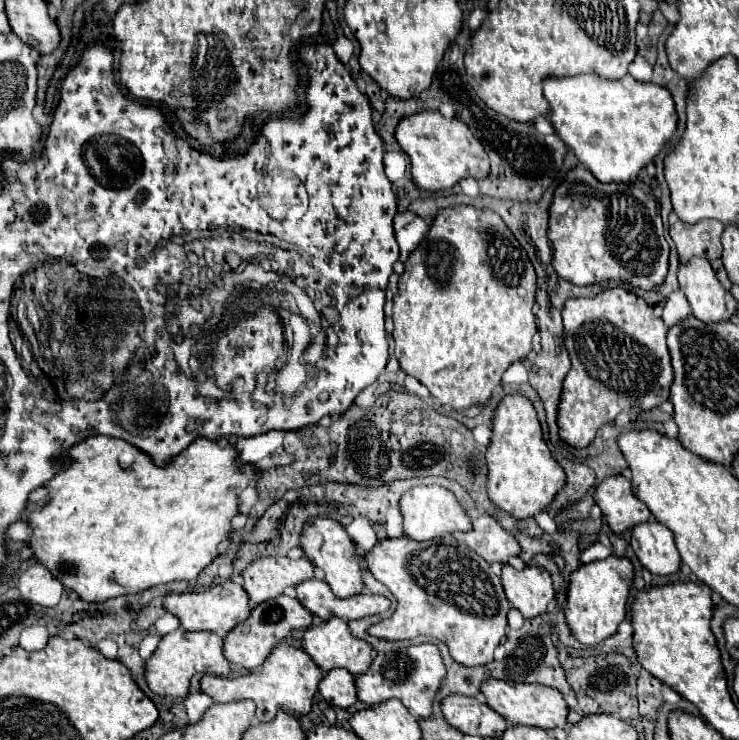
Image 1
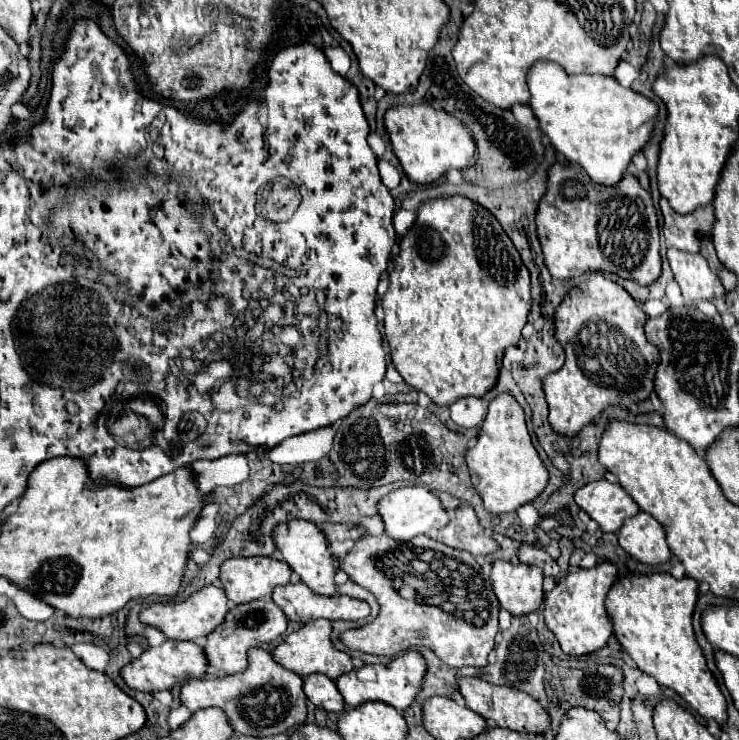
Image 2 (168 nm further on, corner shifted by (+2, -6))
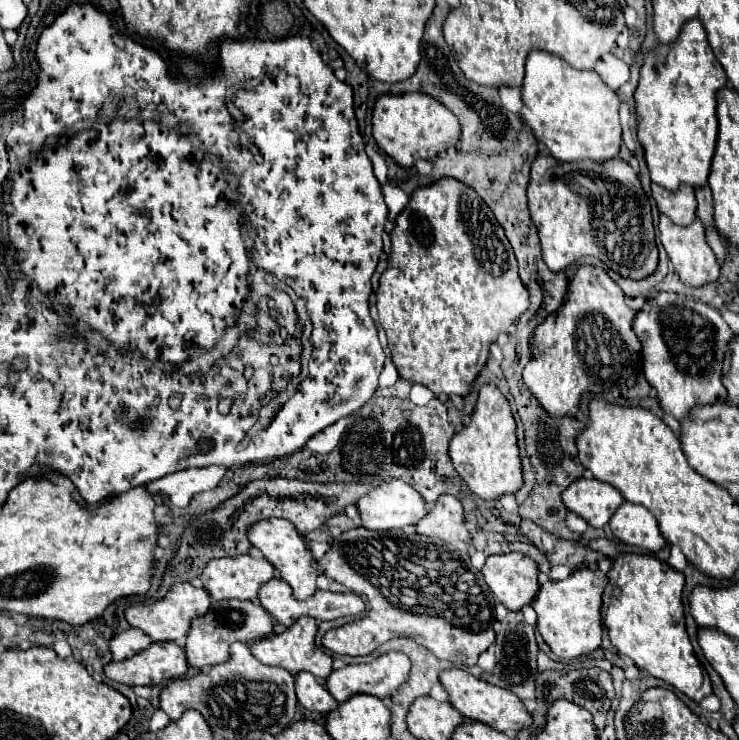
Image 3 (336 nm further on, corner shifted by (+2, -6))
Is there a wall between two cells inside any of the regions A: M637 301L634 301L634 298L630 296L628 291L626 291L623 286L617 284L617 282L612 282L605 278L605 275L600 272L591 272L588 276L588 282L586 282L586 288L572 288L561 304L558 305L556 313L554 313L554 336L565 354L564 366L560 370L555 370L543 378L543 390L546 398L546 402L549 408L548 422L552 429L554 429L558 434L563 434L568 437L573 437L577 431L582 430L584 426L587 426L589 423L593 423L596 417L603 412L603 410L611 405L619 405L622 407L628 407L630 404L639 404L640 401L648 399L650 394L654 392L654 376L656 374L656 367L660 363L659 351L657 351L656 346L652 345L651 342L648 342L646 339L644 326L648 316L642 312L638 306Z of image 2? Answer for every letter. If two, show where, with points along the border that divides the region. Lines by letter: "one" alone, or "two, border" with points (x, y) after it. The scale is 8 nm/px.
A: one

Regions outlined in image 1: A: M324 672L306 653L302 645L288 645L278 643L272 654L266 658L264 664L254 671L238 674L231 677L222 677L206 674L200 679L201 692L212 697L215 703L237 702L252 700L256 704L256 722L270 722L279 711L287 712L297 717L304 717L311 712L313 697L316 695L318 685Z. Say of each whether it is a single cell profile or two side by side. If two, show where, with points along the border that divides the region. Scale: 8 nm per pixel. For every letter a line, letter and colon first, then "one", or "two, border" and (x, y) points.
A: one

